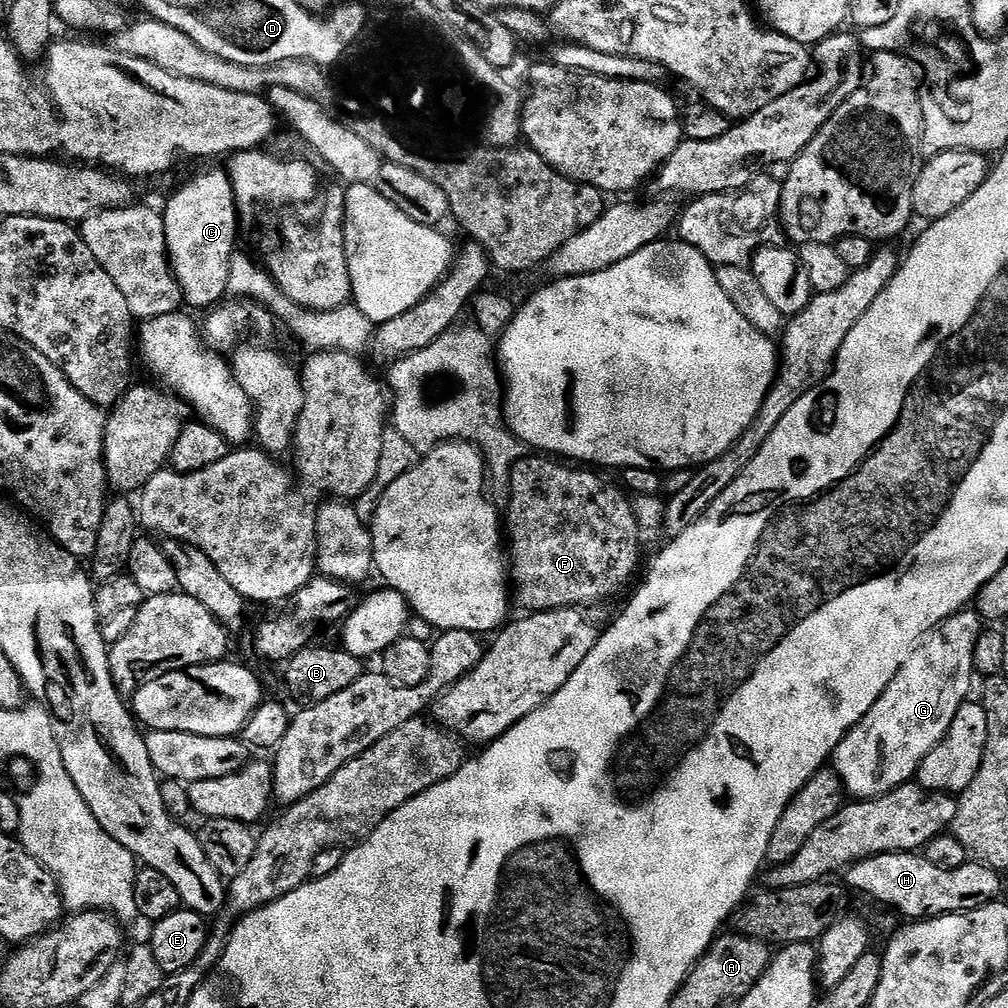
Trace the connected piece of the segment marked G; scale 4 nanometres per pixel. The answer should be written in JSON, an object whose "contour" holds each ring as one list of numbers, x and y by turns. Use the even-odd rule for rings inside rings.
{"contour":[[961,610,955,616,945,620,939,628,932,629,931,633,924,637,911,652,908,653,900,669,896,671,896,676,889,682,887,690,880,695,878,702,874,702,874,706,850,731,844,735,835,752,830,757,831,767,837,776,843,782,847,795,856,800,871,800,874,796,881,796,884,792,889,792,898,787,899,784,907,784,915,777,917,770,920,768,921,762,926,758,926,754,930,754,930,750,938,741,948,732,950,722,954,720,954,714,960,708,965,707,967,691,970,690,970,678,974,673,972,663,974,662,974,642,980,637,982,631,982,620,975,611]]}

